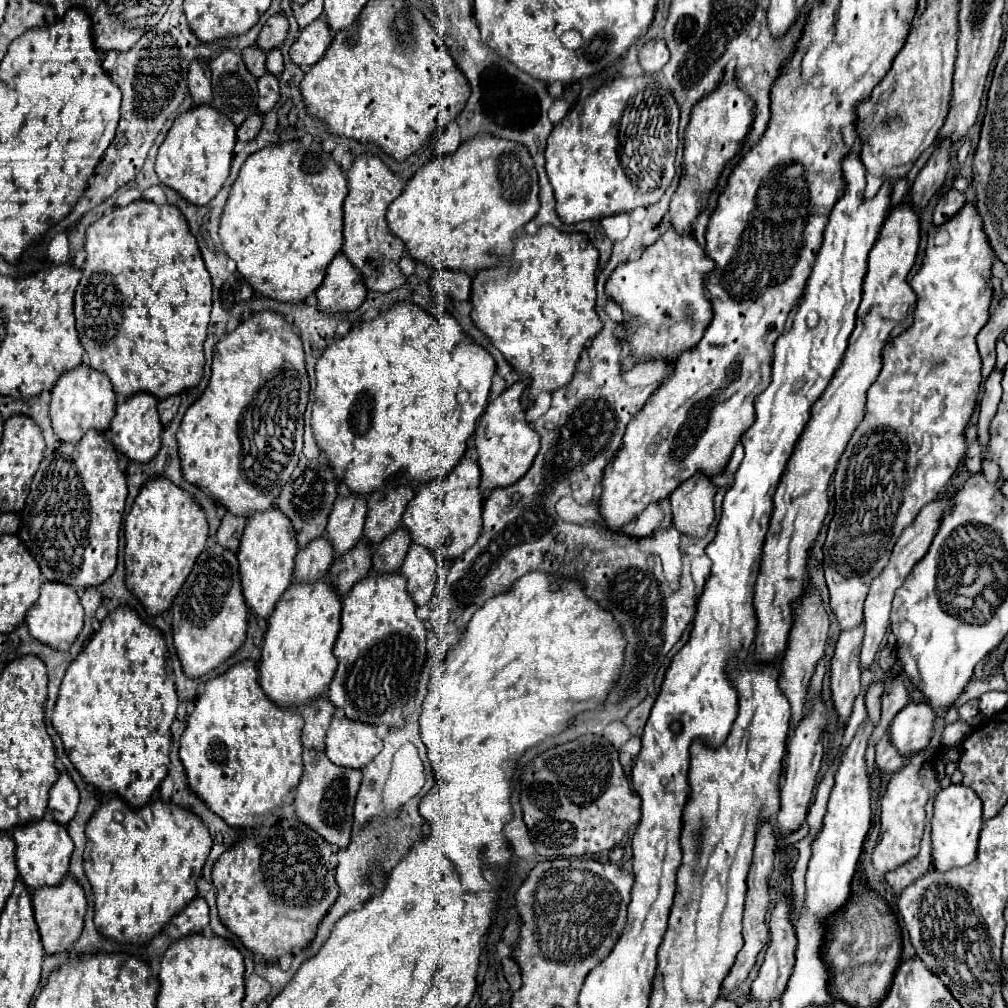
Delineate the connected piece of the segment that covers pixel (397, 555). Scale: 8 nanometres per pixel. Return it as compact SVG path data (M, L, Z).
M399 528L397 532L389 534L373 550L373 572L381 574L399 572L409 546L411 546L411 536L405 528Z

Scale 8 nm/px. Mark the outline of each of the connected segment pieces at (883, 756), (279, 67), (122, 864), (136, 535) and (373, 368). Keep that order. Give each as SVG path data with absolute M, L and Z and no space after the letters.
M885 734L885 736L877 742L875 762L879 764L881 774L893 774L893 772L897 772L899 768L903 768L905 756L901 756L901 754L897 752L897 748L891 744L889 734Z
M275 48L273 52L267 52L265 68L267 68L267 72L273 74L273 76L279 76L279 74L283 72L283 56L281 56L279 48Z
M113 796L93 814L85 834L87 846L83 852L83 868L93 892L93 920L105 938L121 944L149 944L165 924L197 896L197 880L201 878L211 848L211 836L197 816L189 816L189 812L181 812L181 808L173 808L171 802L165 804L161 800L133 810L121 798Z
M161 478L149 480L141 488L125 518L125 586L149 616L159 616L171 608L175 594L203 552L207 536L209 524L205 512L185 490Z
M401 302L401 304L395 304L387 314L381 314L379 318L375 318L367 324L359 324L359 326L351 328L351 332L345 338L337 340L329 348L325 348L321 360L317 360L317 366L315 366L317 388L315 388L313 418L311 418L313 436L315 436L317 446L329 460L329 466L335 472L335 480L343 482L353 494L371 494L371 492L379 490L383 484L387 484L389 480L393 480L397 474L407 474L411 480L417 480L417 482L439 482L445 476L449 476L449 472L455 468L455 464L465 454L467 440L475 432L475 424L487 406L491 378L495 374L495 362L485 348L477 346L459 328L459 324L455 322L453 316L447 316L445 320L447 322L439 322L437 318L433 318L431 314L421 310L417 304Z

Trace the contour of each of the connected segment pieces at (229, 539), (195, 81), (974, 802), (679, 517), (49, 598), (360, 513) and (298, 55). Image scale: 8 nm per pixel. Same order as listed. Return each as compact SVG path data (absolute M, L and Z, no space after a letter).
M229 512L225 514L225 518L221 520L221 526L217 530L217 542L231 550L231 552L237 552L239 548L239 540L241 540L241 534L243 534L243 528L245 528L245 522L247 520L241 520L239 516L229 516Z
M195 60L189 66L189 74L187 74L187 82L189 82L189 92L193 96L195 106L203 106L211 102L211 84L209 84L209 66L203 60Z
M951 784L943 788L935 798L935 814L933 814L935 870L951 870L951 868L965 866L971 860L975 860L981 826L983 826L983 806L981 806L979 796L963 784Z
M701 472L685 480L677 486L671 494L671 512L673 524L681 534L689 536L703 536L713 518L713 496L717 488L713 480Z
M43 584L37 604L27 612L25 624L37 642L55 650L69 650L83 628L83 606L77 592L73 592L73 588L65 588L65 584Z
M347 496L345 500L335 500L325 530L325 538L331 542L335 556L343 556L361 540L365 516L367 502L363 496Z
M325 20L311 22L305 30L301 30L299 38L293 42L289 56L297 66L313 66L317 64L327 48L331 46L333 34L329 34L329 26Z

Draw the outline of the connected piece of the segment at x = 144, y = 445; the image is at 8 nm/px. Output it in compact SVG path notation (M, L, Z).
M131 396L129 400L121 402L117 406L115 418L111 420L111 428L109 428L109 438L113 448L127 456L133 462L145 464L149 460L155 458L155 454L161 448L161 432L163 426L159 422L159 414L157 414L157 400L153 400L153 396Z

